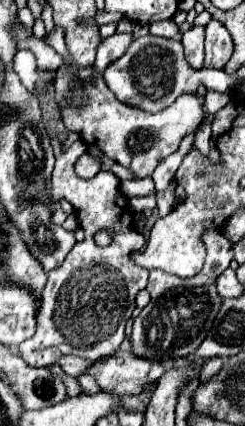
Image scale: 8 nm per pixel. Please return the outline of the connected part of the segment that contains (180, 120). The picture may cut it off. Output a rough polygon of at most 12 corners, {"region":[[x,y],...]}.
{"region":[[102,74],[60,102],[62,122],[150,176],[202,122],[184,94],[158,114],[118,102]]}

